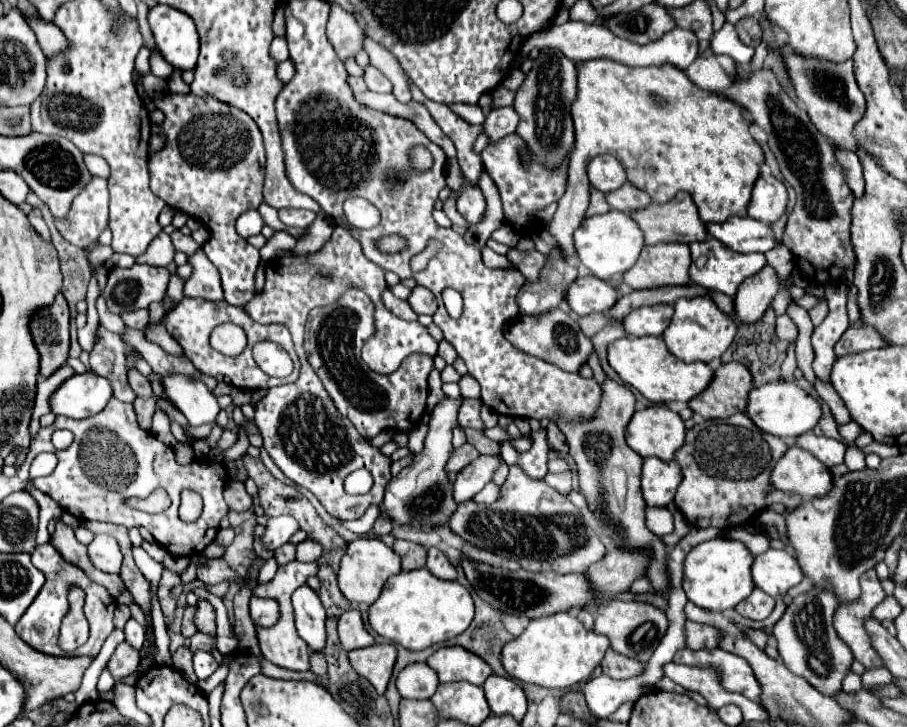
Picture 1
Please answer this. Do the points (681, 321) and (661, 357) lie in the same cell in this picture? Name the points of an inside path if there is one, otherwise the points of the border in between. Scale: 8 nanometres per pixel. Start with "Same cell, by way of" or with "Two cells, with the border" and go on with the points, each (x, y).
Two cells, with the border (662, 336), (672, 355), (675, 355), (678, 359), (685, 362), (708, 364)

